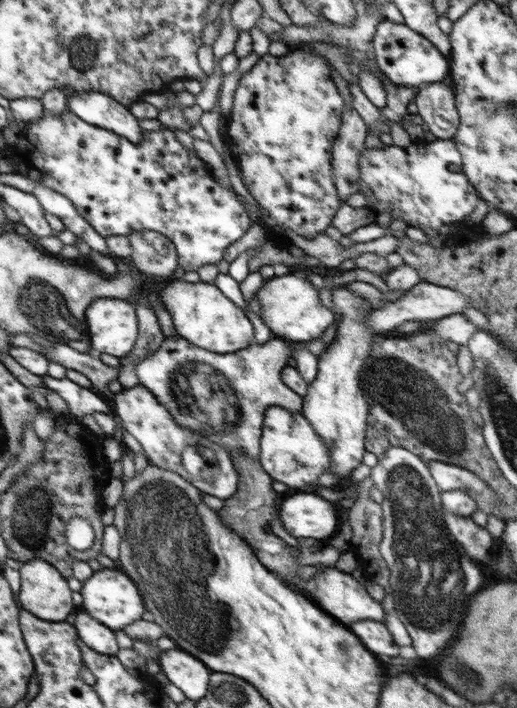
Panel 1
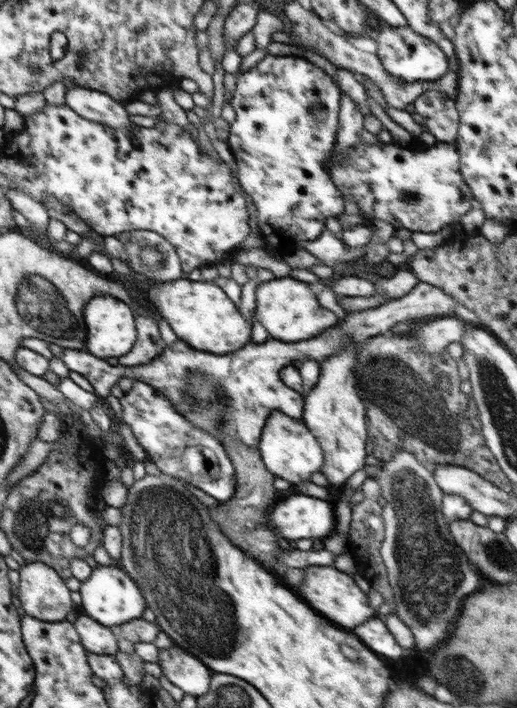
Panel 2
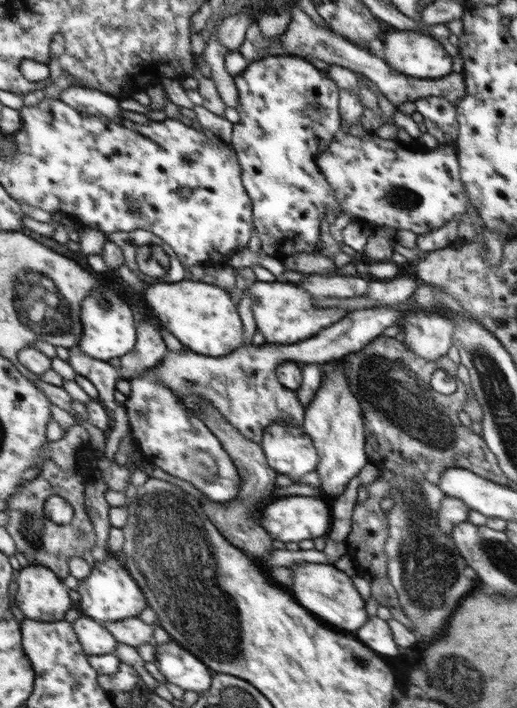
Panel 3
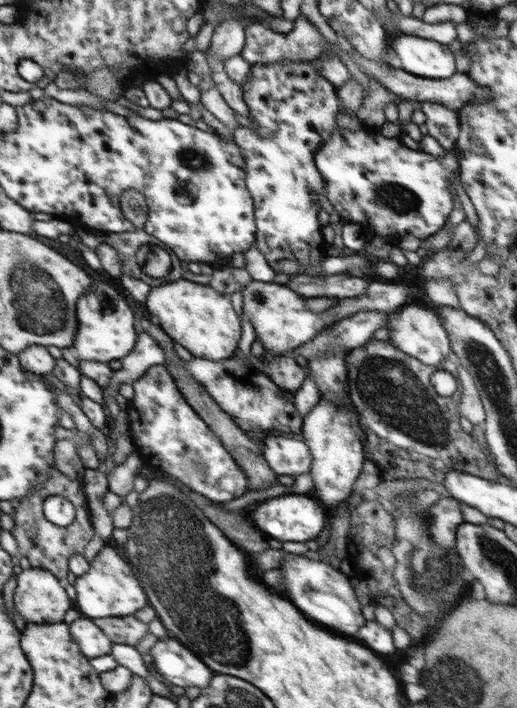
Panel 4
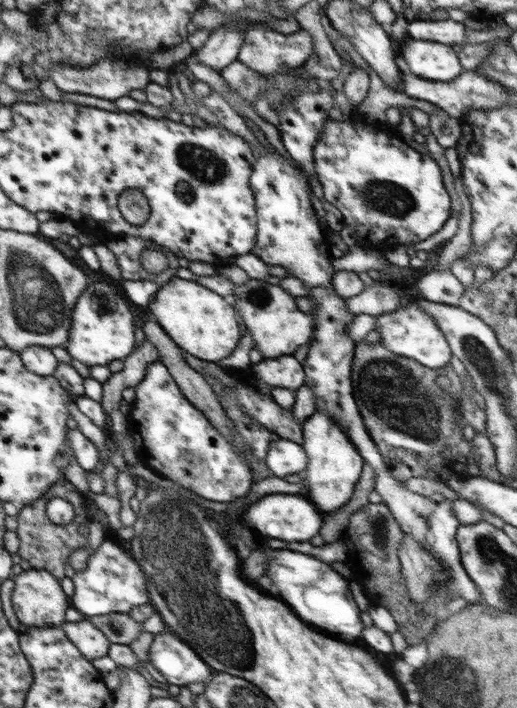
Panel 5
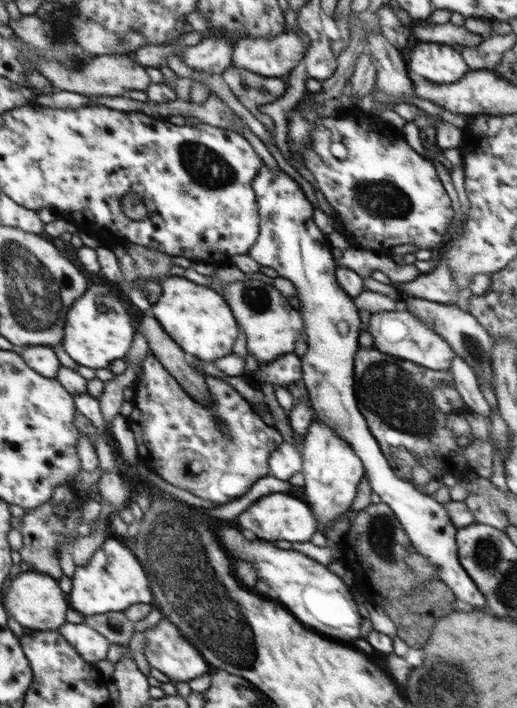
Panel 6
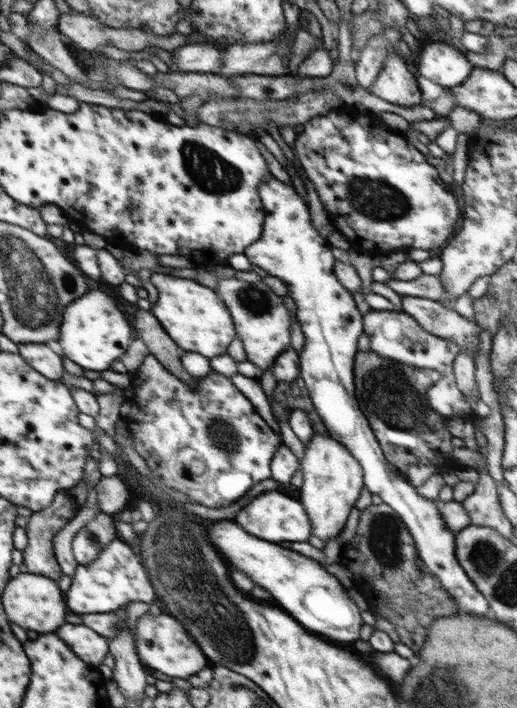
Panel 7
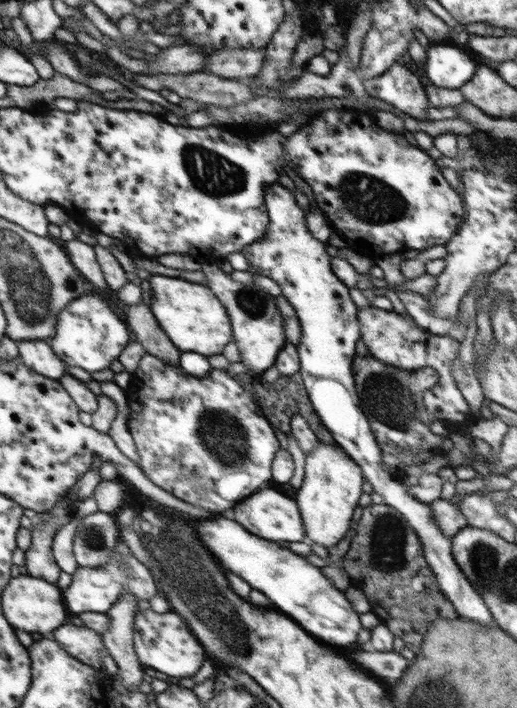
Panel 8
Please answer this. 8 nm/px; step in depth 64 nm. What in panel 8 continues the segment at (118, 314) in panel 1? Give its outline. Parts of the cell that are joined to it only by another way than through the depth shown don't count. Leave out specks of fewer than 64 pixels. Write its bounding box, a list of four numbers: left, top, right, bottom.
[49,293,130,373]

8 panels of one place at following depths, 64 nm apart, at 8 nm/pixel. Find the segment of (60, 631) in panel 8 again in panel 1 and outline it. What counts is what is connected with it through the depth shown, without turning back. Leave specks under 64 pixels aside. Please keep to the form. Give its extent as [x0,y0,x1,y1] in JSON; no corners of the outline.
[74,612,120,655]

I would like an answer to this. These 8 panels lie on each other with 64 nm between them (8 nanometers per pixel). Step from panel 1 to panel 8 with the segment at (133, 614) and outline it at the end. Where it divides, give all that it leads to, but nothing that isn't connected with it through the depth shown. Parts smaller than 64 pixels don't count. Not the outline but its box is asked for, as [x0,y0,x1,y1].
[64,540,157,616]

